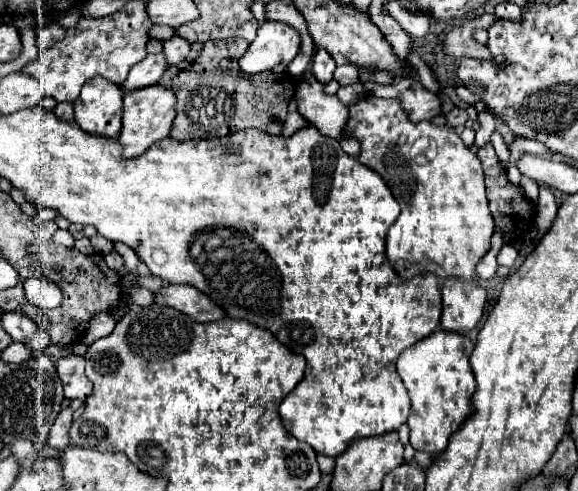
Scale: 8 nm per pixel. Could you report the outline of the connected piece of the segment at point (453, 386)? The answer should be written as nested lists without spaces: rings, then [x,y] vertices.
[[[437,329],[417,345],[403,351],[397,359],[397,373],[411,397],[411,413],[407,425],[411,429],[411,445],[417,451],[443,451],[449,443],[449,437],[469,415],[469,399],[475,385],[473,369],[469,363],[471,351],[473,343],[467,335]]]

